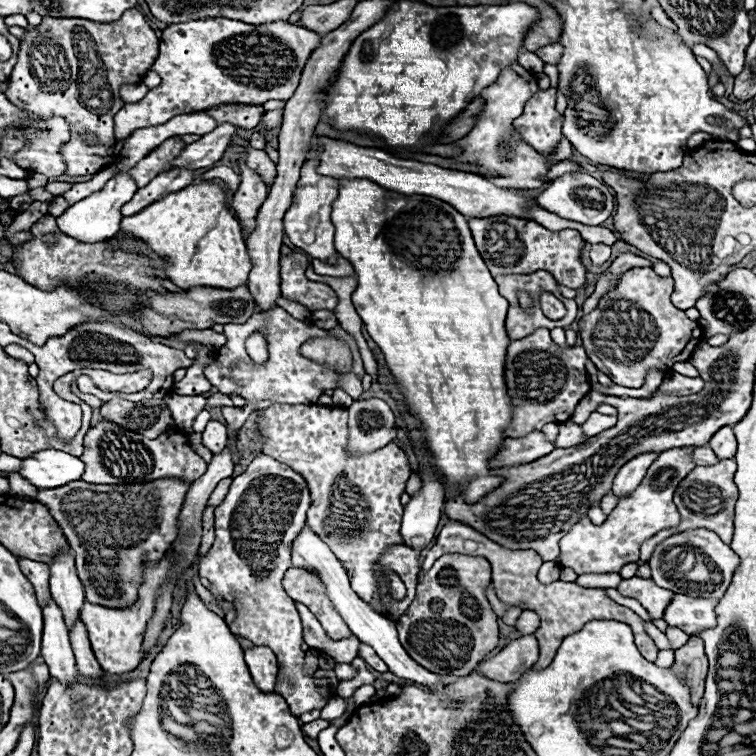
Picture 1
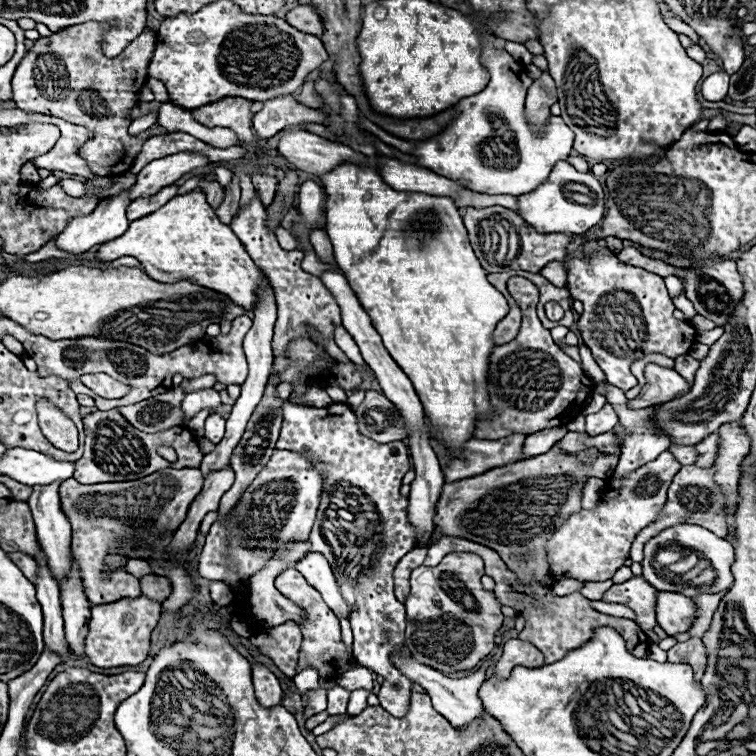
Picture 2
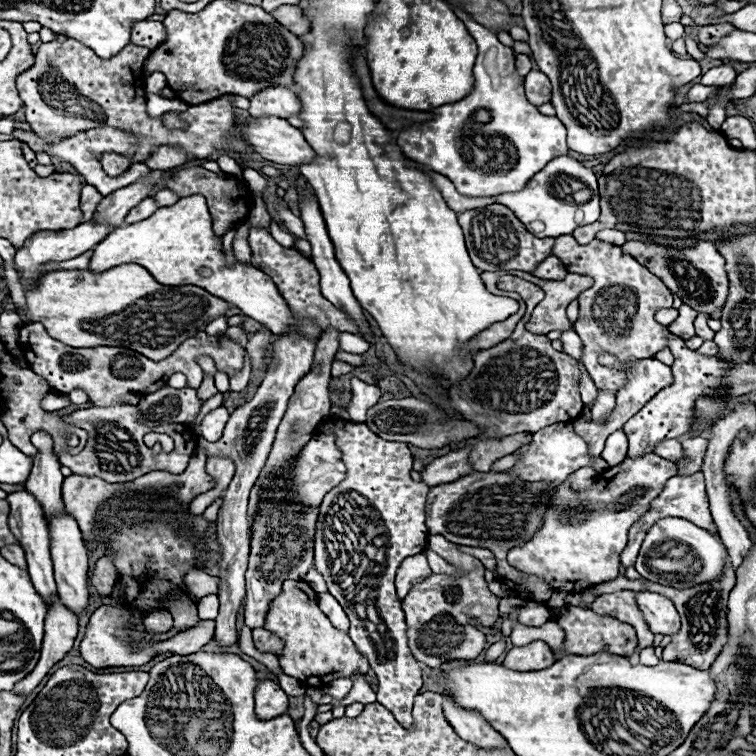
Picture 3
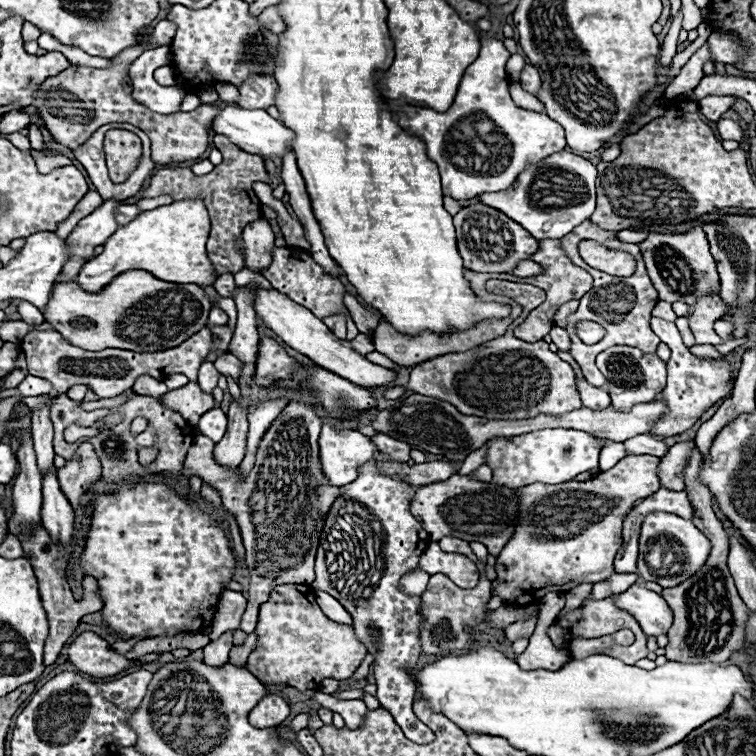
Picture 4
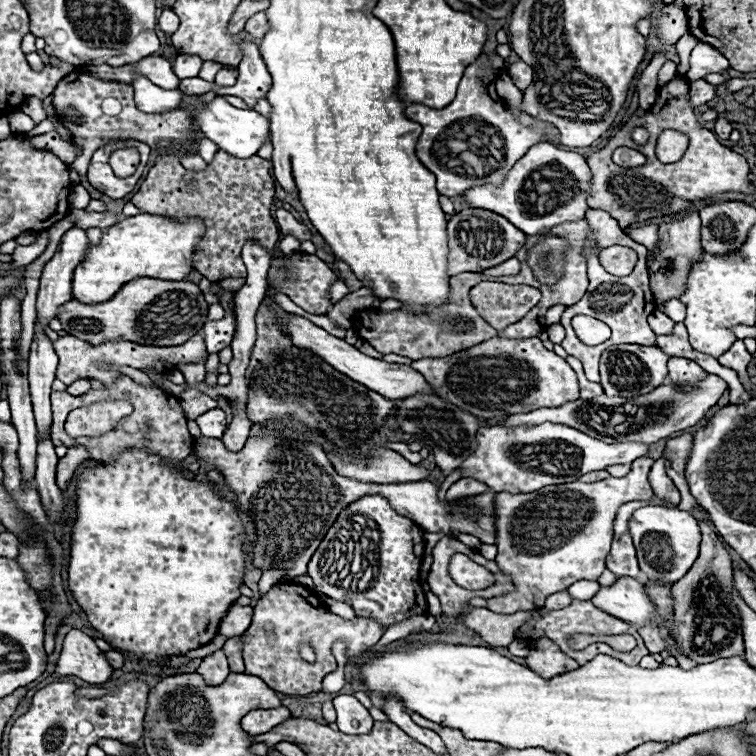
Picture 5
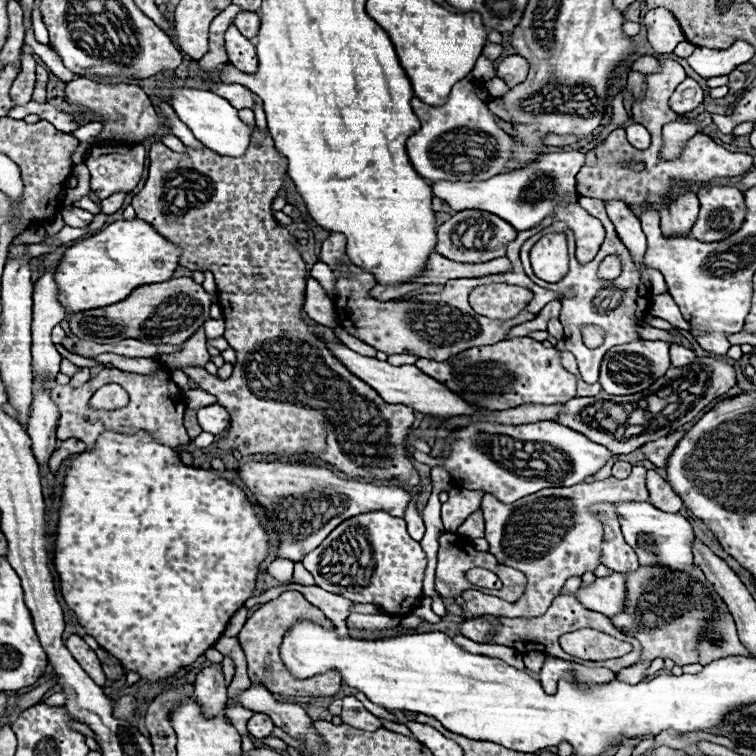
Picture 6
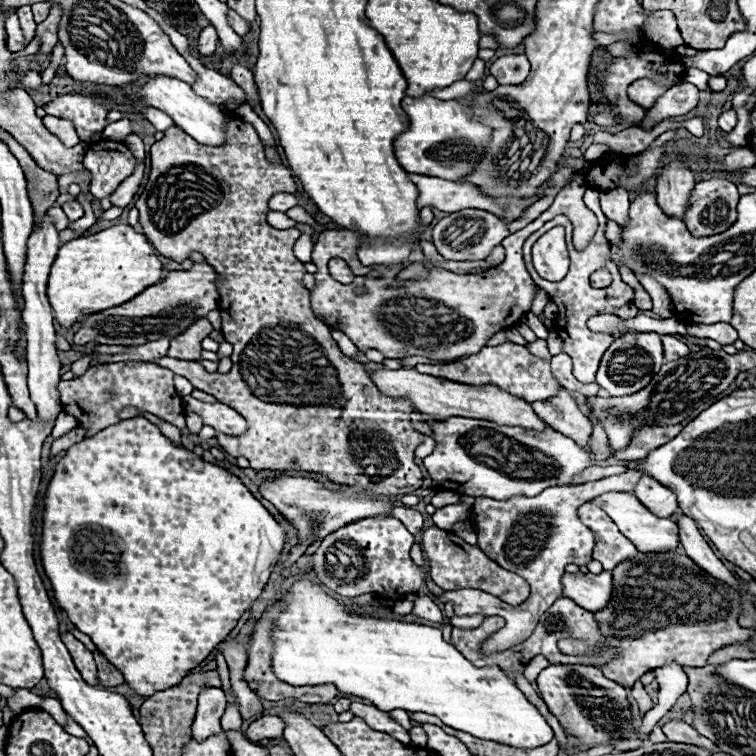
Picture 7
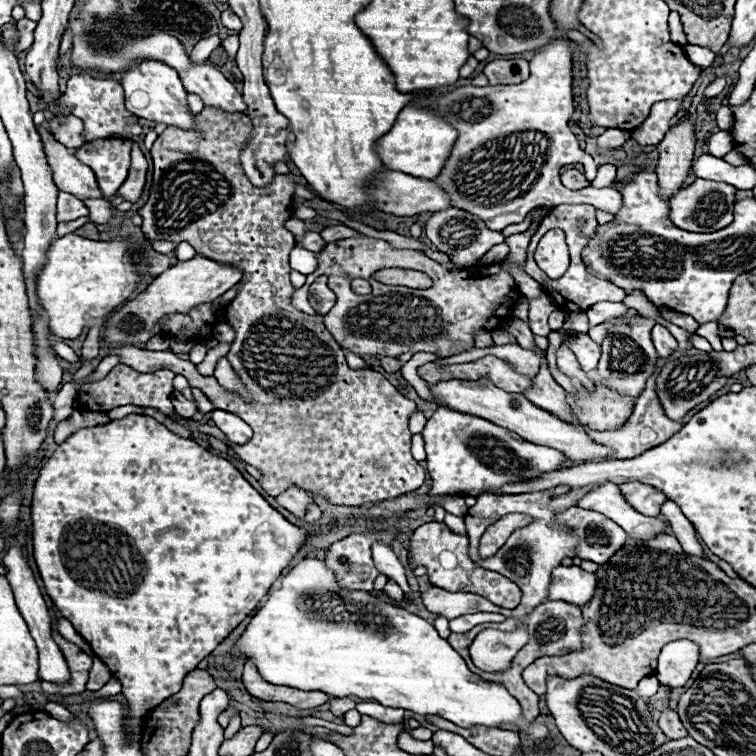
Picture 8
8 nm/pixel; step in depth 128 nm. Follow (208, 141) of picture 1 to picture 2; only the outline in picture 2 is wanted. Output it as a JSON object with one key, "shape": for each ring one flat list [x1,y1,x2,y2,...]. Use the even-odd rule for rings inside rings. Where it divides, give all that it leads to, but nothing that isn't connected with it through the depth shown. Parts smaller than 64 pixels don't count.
{"shape":[[178,152,166,158,152,160,148,166,144,166,138,172,136,184,130,188,130,198,134,200,138,196,154,194,154,190,160,190,162,186,176,182,180,176,208,164,210,160,198,152]]}

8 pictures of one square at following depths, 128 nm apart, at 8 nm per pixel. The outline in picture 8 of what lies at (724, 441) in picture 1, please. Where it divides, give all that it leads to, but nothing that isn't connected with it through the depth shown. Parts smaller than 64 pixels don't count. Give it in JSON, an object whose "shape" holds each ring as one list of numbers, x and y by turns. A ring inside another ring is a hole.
{"shape":[[626,482,620,484,622,494,626,494,626,500,640,510,642,514,650,514,650,516,658,516,662,504,666,502,666,494,656,490,654,486,642,484,642,482]]}

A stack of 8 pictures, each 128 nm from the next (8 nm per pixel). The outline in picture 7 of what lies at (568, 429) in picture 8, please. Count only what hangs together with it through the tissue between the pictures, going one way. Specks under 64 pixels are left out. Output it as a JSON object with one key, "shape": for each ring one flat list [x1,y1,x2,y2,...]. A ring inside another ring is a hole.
{"shape":[[386,366,370,370,370,378,384,396,396,398,396,400,406,398,414,404,414,408,418,412,428,414,434,420,464,416,464,418,486,418,486,420,492,420,492,422,502,422,502,424,522,426,522,428,532,428,532,430,546,428,546,424,542,424,542,420,530,410,528,402,522,402,520,398,514,398,514,396,498,390,496,386,476,388,476,386,466,386,466,384,458,384,458,382,452,382,452,380,420,374,414,368,390,370]]}

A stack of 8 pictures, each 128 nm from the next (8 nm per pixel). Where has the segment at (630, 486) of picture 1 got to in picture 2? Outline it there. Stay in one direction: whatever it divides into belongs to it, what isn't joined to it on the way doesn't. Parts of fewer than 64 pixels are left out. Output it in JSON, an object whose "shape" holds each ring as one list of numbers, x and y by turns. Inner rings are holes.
{"shape":[[593,381,593,385,606,389,608,402,616,408,620,422,628,430,626,442,622,446,620,462,616,466,616,476,626,478,628,474,638,470,638,466,652,462,654,458,658,458,658,454,662,454,662,450,670,448,670,444,672,444,670,438,666,438,666,434,658,434,658,430,654,430,654,426,650,426,650,410,652,408,628,410,626,396,620,390,616,390,614,386,606,382]]}

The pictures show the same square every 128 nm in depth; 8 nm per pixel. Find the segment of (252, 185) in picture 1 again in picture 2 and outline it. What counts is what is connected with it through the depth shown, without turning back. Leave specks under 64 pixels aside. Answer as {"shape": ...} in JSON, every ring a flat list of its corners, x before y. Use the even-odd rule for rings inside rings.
{"shape":[[258,194,244,206,240,208,230,226,234,230,234,234,240,238,240,242,244,244,246,252,252,256,252,260,266,272,266,276,270,278,274,292,276,292,276,304,278,304,278,320,274,326,274,340,272,340,272,348,274,348,274,366,272,372,282,370,282,366,286,366,286,356,282,354,282,350,286,350,290,338,296,338,298,334,306,334,306,324,312,324,314,328,318,328,324,336,332,338,334,326,340,324,340,308,336,298,330,294,330,290,326,290,326,286,322,284,320,278,306,274,300,264,304,260,304,252,302,250,282,250,276,242,276,236,272,236,266,226,264,226,264,206,258,198]]}

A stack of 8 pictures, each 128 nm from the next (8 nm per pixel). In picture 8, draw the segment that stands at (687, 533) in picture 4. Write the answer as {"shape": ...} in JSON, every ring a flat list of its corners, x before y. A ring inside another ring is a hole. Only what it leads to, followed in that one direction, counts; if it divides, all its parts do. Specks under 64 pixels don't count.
{"shape":[[604,484,598,490,592,490,590,494,586,494,578,506,586,506,586,510,598,510,602,514,606,514,610,520,614,520,618,526,622,526,622,530,626,530,626,534,636,540,636,542,648,542,652,538,656,538,658,534,664,534,668,524,660,518,648,518,644,514,640,514,638,510,634,510,626,498,622,496,618,484]]}

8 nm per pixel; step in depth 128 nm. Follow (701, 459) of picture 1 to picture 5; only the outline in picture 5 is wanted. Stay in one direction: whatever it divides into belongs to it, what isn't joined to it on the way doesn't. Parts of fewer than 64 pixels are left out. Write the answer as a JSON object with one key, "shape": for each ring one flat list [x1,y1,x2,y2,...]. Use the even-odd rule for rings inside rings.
{"shape":[[562,424,540,426,490,426,478,430,478,448,466,462,462,462,462,474,474,476,486,482,498,492,534,492,550,484,566,484,578,480,582,474,604,470,610,464,630,464,648,452,648,444,642,442,618,442,606,444,576,428],[530,460,540,460,538,466,530,466]]}

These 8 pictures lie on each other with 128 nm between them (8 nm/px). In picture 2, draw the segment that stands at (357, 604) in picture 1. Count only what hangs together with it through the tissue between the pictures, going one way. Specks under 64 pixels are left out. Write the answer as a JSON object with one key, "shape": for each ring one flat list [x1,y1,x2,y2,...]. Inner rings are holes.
{"shape":[[308,552,308,554,304,554,294,564,294,568,298,572,302,572,302,576,322,594,324,602,332,608,334,614,350,618,352,608,342,598,340,586,338,586,336,578,334,578,334,572,332,572,332,566,328,564,328,560,320,552],[390,654,390,658,392,658,394,666,396,666,398,670,402,670,402,674,404,674,406,678,410,678,414,684,420,684,420,686,430,694,430,698,432,698,432,702,434,702,434,708,436,708,446,720,450,720,454,726,464,726,466,722,472,722,474,718,478,718,478,714,482,712,482,700,478,698,478,690,480,690,482,682,486,680,484,668,476,670,474,674,470,674,470,676,466,676,466,678,454,680,454,678,448,678,448,676,444,676,442,672,438,672,438,670,434,670,434,668,430,668,430,666,418,664,412,656,406,656,406,654,404,654,404,656,400,656,400,654]]}

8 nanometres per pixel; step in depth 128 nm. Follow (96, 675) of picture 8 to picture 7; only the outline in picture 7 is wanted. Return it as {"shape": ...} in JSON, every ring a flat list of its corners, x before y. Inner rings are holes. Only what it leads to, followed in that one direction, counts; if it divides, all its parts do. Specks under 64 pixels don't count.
{"shape":[[94,650,94,658,96,658,96,664,98,664,98,680,100,680,100,686,120,686,124,684,124,676,122,672,110,664,104,654,100,654,98,650]]}

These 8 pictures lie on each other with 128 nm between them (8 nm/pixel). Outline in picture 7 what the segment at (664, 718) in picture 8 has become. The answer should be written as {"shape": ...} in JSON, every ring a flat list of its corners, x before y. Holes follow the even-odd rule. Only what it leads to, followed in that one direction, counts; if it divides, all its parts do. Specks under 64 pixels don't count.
{"shape":[[670,720,668,724,662,726,662,732,666,734,666,738,670,742,686,742,686,744,692,744,692,746,700,746,700,748,706,748,708,752,720,752,716,744,712,744,706,736,698,734,690,724,682,722,682,720]]}

